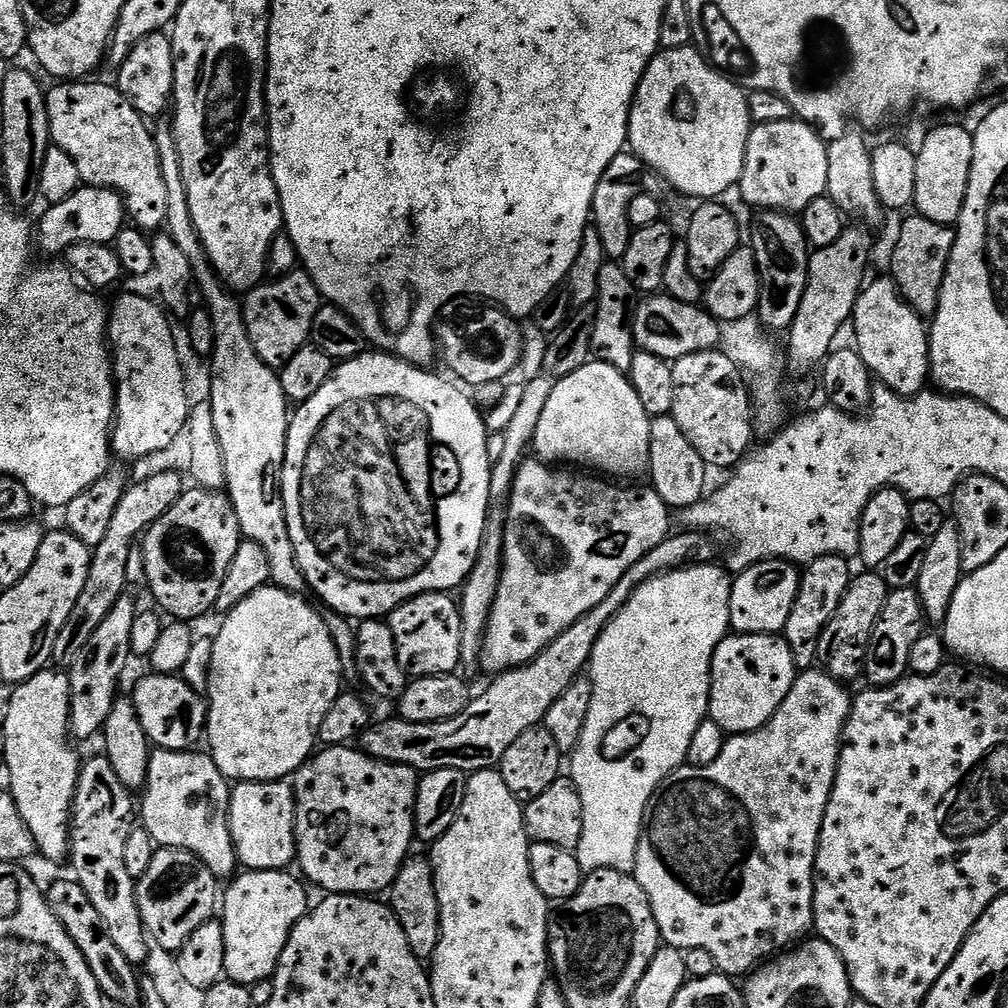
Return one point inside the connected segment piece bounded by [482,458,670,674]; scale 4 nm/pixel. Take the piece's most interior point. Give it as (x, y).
(567, 539)

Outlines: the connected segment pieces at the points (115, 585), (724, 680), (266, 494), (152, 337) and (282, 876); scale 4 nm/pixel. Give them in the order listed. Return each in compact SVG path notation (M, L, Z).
M156 472L153 476L138 481L137 484L129 483L125 487L122 502L118 502L118 510L114 510L114 518L106 530L106 538L102 538L102 542L98 542L98 546L92 549L90 574L86 578L86 586L82 586L82 594L78 594L78 602L74 602L74 610L70 610L70 618L66 618L66 626L62 626L62 630L58 634L58 642L54 642L51 659L53 665L71 666L74 658L78 658L78 654L82 654L82 649L86 646L86 642L90 642L94 630L98 630L98 626L102 626L106 614L110 614L110 610L114 610L114 602L118 602L120 597L125 595L128 588L126 562L129 559L132 544L139 541L146 529L158 518L162 518L162 514L166 514L166 510L170 510L170 506L174 506L174 502L178 502L178 498L185 491L185 477L180 477L176 472Z
M729 634L714 650L708 716L725 734L757 732L790 694L798 669L790 646L776 634Z
M164 118L157 124L160 125L155 125L154 135L158 146L158 166L162 166L162 179L166 182L166 234L174 238L174 242L181 248L182 254L186 254L186 258L190 260L195 287L197 289L200 287L200 296L204 299L205 304L203 307L207 311L214 330L214 342L210 349L210 355L212 355L210 403L213 430L216 432L216 440L221 446L221 457L225 464L223 483L226 485L226 495L238 514L241 537L250 542L258 542L258 546L262 546L262 550L266 550L266 558L270 562L271 583L287 592L304 594L309 591L309 586L304 578L304 571L300 568L300 563L296 561L294 542L290 542L290 530L284 513L284 488L280 485L284 473L284 455L288 441L290 401L282 390L279 375L266 362L262 362L262 358L258 358L258 354L250 342L250 334L246 330L243 303L232 297L235 295L229 291L223 279L214 271L208 255L204 253L198 228L194 226L194 218L190 218L190 198L186 194L186 182L182 178L182 158L178 154L173 121Z
M128 292L125 296L117 298L110 304L108 314L108 334L107 341L110 345L110 359L112 361L112 371L114 373L114 383L116 385L116 414L112 425L112 435L110 437L110 448L124 460L144 460L147 456L156 456L159 452L164 452L179 436L187 429L190 411L190 401L188 402L188 384L184 381L184 364L180 361L180 352L176 349L176 336L172 333L173 321L169 313L155 299L147 300L144 296L139 296L136 292Z
M248 870L243 873L245 876L237 875L235 879L231 881L233 884L229 886L228 893L226 893L225 896L223 893L222 912L224 908L224 916L222 915L222 923L224 926L224 941L226 942L226 950L224 951L224 975L227 979L234 981L235 984L247 984L251 986L253 984L260 983L263 980L271 980L272 977L276 975L276 968L279 966L280 959L282 958L282 950L286 946L286 942L290 938L290 934L294 930L294 926L308 913L310 899L308 900L307 890L309 891L309 889L305 887L303 883L300 885L290 873L291 871L288 870L281 870L278 872L254 872Z

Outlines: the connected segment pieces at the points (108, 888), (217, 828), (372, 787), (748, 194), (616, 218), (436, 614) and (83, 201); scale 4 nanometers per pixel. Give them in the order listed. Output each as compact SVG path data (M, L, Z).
M97 754L80 765L76 793L72 799L72 818L68 830L68 846L71 875L86 890L92 905L102 917L104 929L110 934L114 946L118 946L126 962L141 966L148 960L150 941L144 931L142 914L136 901L136 881L126 871L125 847L126 838L130 838L134 827L133 793L114 774L107 756Z
M153 751L148 781L142 789L144 801L138 804L138 816L144 819L141 820L142 826L160 848L186 850L197 856L216 877L231 877L238 868L228 825L232 788L211 755L201 752Z
M352 746L325 747L320 751L294 774L298 865L308 875L309 885L317 884L328 894L387 893L398 870L413 851L418 772L410 766L376 760Z
M799 118L756 124L748 133L744 169L738 192L756 210L800 214L814 198L828 190L828 144L810 124Z
M630 150L618 153L614 162L606 166L606 174L598 182L598 190L594 190L591 223L598 230L598 238L602 238L602 250L605 257L612 262L623 261L630 235L628 211L630 202L643 192L655 193L656 187L661 187L662 181L652 169L647 168Z
M423 592L420 596L411 596L405 604L400 604L387 617L386 623L394 634L394 642L398 646L398 662L402 662L402 670L406 670L409 677L418 676L446 676L461 667L462 657L462 622L460 621L459 603L447 592Z
M82 186L74 195L66 198L66 202L58 202L45 209L40 225L37 223L34 228L34 244L48 258L59 257L78 242L112 244L117 234L126 227L124 200L109 188Z

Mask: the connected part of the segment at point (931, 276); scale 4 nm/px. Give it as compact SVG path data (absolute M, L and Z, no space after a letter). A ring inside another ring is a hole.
M912 214L900 228L896 249L892 252L890 275L900 287L904 301L922 317L932 318L936 315L936 308L940 304L940 288L944 285L955 241L955 227L930 222L930 218L919 214Z

